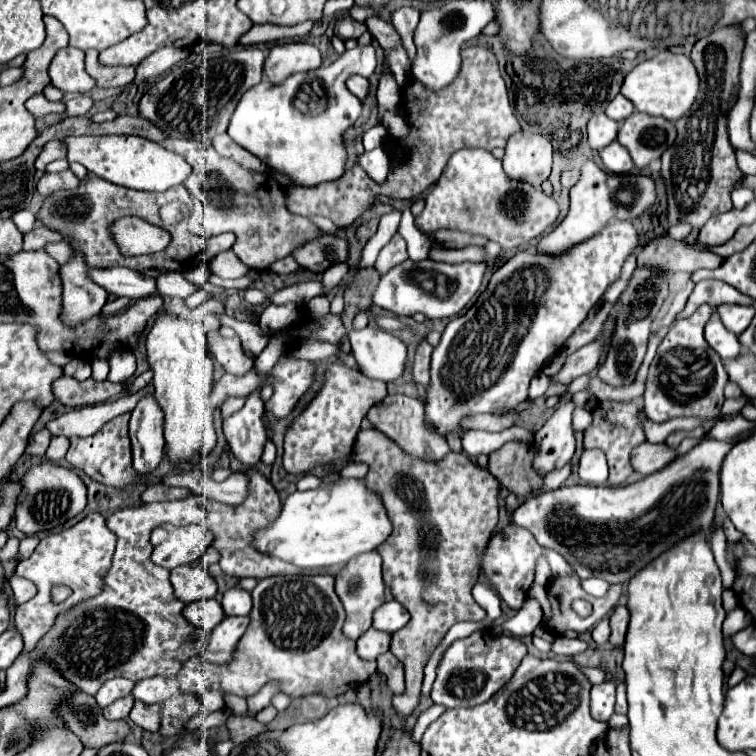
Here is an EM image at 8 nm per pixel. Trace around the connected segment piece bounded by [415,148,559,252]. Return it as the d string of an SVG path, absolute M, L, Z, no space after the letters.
M459 150L447 162L439 180L427 190L425 208L415 218L415 228L423 234L437 230L459 230L481 234L501 244L509 252L533 238L539 238L559 216L559 204L539 186L505 176L501 160L487 150Z

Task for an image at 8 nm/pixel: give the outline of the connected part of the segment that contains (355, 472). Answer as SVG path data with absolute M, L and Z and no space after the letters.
M347 464L345 468L343 468L343 472L341 472L341 478L357 478L357 480L361 480L363 476L367 474L367 468L363 466L363 464Z

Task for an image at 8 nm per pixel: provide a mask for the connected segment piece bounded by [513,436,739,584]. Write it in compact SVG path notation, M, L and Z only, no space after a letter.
M739 436L725 440L705 438L691 452L677 456L673 462L669 462L663 470L627 486L609 488L609 486L577 484L569 488L563 486L559 490L551 490L537 498L529 498L513 512L513 524L527 528L537 538L539 544L559 552L571 564L571 568L575 568L575 574L581 580L597 576L611 584L627 582L639 570L643 570L647 564L659 558L663 552L671 550L681 540L701 530L711 530L715 520L715 506L719 500L717 484L719 484L721 460L735 442L739 442Z

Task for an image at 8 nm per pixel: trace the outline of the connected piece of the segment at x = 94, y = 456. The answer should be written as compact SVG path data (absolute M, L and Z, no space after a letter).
M121 414L109 420L107 424L103 424L103 428L93 436L71 438L71 448L65 460L73 468L83 470L87 476L91 476L101 484L107 484L113 488L123 488L131 484L135 480L135 470L131 466L131 442L127 436L127 428L129 428L129 414Z

